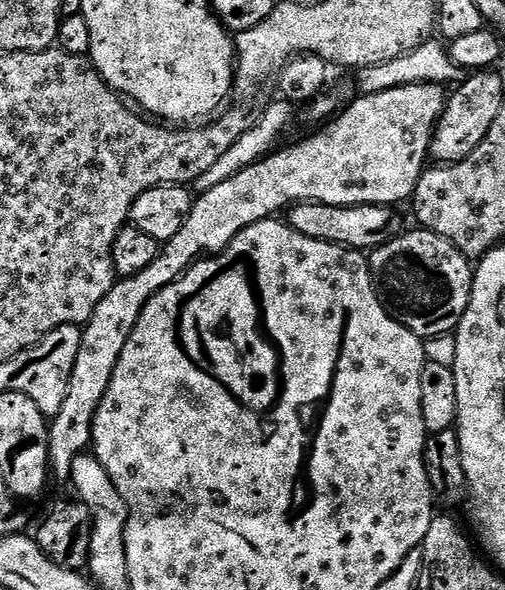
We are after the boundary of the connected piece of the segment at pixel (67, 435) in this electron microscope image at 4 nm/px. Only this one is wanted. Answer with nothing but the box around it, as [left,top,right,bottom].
[48,84,448,481]

